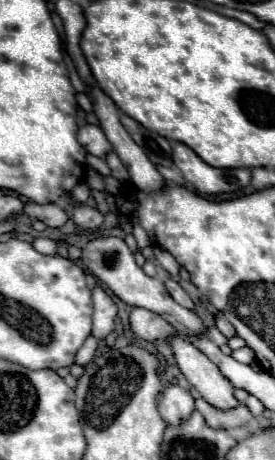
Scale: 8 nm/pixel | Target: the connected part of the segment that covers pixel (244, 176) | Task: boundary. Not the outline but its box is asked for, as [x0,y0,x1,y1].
[172,144,252,196]

